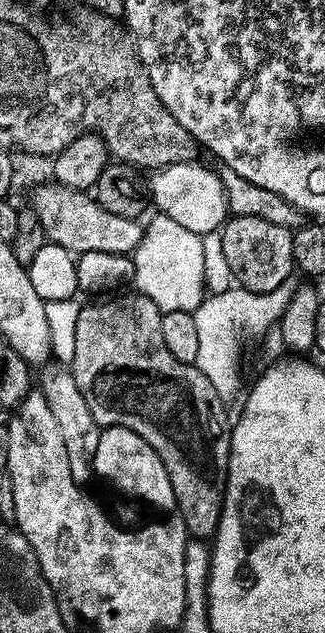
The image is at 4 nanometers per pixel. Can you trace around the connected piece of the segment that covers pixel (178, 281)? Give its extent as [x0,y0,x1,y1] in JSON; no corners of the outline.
[132,213,207,312]

